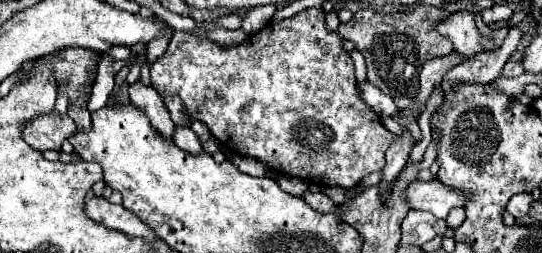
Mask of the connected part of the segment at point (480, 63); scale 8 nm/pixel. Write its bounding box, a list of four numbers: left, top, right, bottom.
[442,27,520,95]

